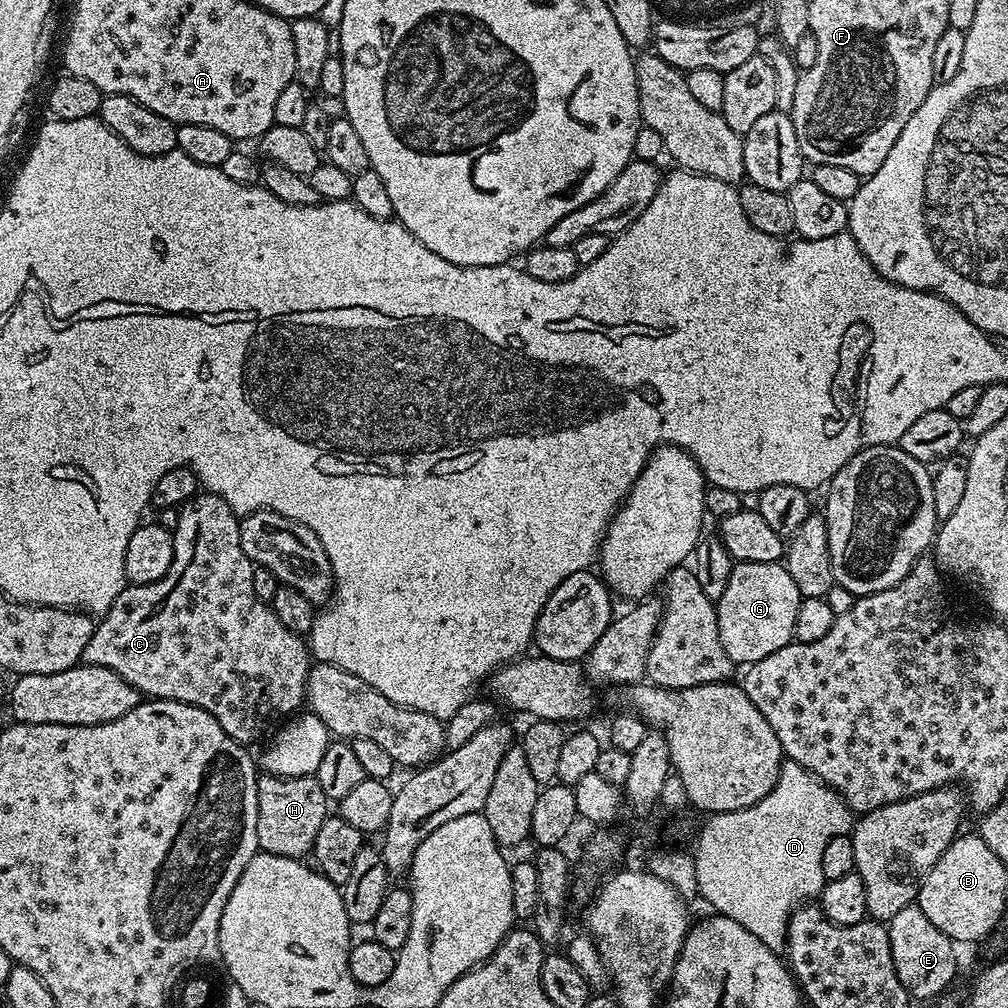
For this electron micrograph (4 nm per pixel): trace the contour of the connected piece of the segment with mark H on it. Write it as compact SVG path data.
M261 775L256 782L258 794L258 842L259 851L269 852L282 858L299 860L307 857L314 846L314 838L318 838L318 829L330 815L330 802L326 794L322 794L322 786L318 786L315 776L270 776Z

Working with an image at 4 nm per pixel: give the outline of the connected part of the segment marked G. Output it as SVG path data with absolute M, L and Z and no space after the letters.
M733 563L730 582L726 582L722 598L715 601L718 638L722 638L722 650L726 650L733 665L753 664L793 643L794 617L801 599L783 563Z

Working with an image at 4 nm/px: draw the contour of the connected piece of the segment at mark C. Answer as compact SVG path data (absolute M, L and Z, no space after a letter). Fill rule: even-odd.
M201 490L186 501L180 508L178 526L172 530L172 537L174 562L170 562L170 570L158 582L128 584L114 598L114 606L99 617L92 629L83 663L114 670L114 674L126 678L145 697L177 700L206 710L230 738L245 746L251 745L251 740L258 739L260 732L291 717L297 711L295 708L305 703L309 645L286 630L271 607L254 594L254 565L242 550L240 520L221 496Z

